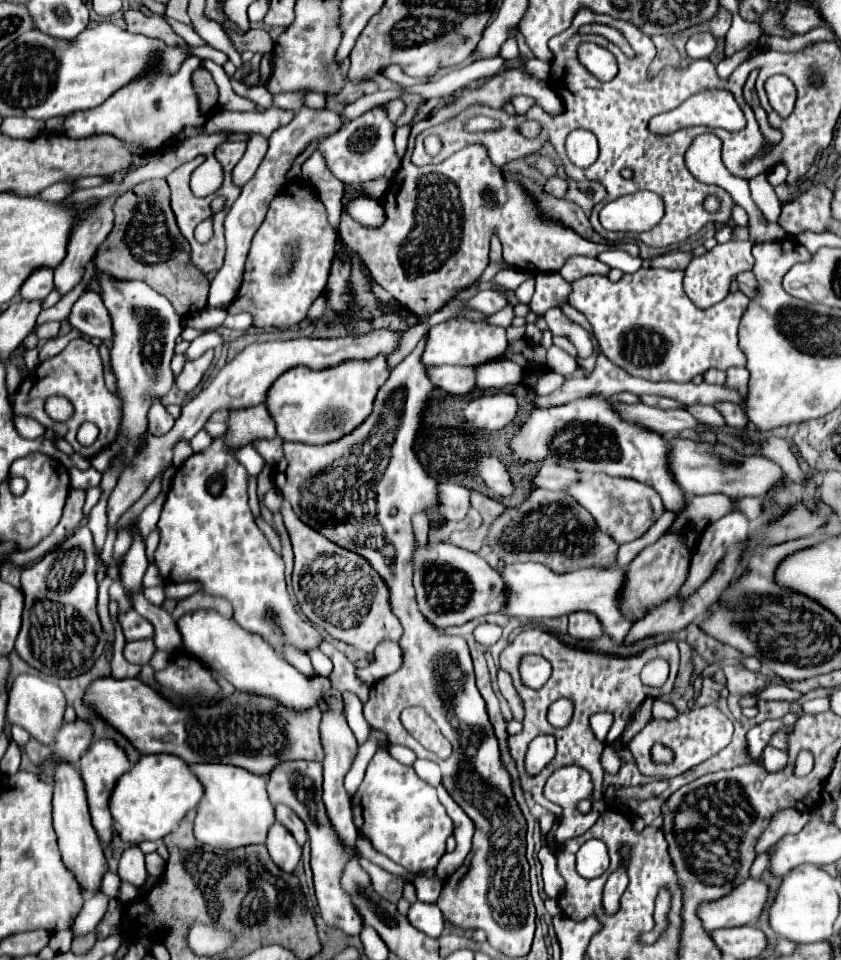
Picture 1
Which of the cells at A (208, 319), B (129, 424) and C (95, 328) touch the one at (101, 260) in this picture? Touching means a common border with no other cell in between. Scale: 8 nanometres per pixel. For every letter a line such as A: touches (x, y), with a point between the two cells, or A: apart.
A: touches (196, 312)
B: touches (146, 284)
C: touches (93, 292)

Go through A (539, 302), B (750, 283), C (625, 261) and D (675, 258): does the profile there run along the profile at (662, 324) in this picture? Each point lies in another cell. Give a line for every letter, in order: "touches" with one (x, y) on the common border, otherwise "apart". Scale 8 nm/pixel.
A: touches (570, 293)
B: touches (744, 294)
C: touches (633, 272)
D: touches (667, 269)

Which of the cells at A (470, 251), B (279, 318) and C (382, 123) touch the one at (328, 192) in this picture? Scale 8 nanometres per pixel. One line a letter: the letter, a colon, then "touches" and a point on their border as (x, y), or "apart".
A: touches (339, 218)
B: touches (321, 201)
C: touches (329, 168)

